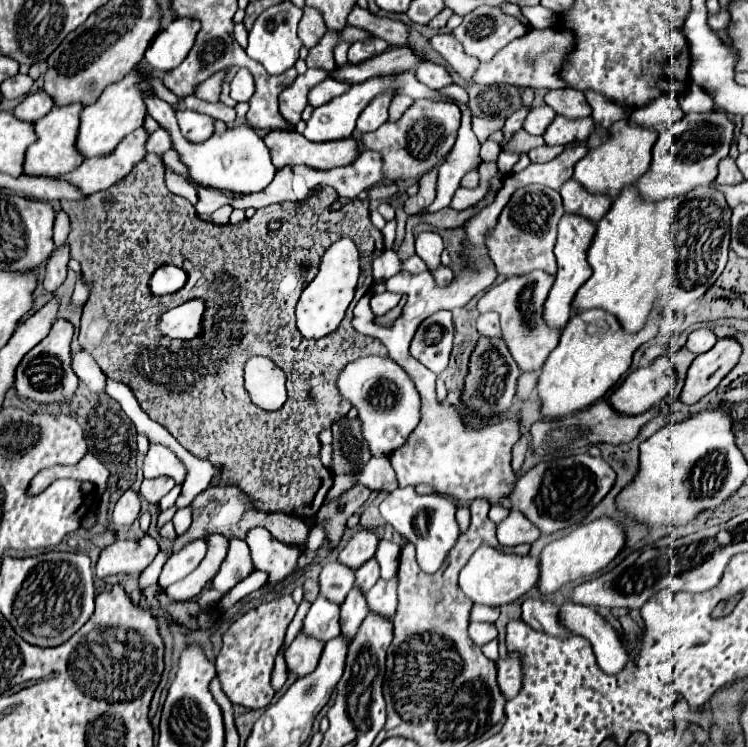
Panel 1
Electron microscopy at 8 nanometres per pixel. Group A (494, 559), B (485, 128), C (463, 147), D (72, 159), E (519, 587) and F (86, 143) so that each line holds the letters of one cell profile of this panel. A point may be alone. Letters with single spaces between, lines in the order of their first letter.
A E
B
C
D
F

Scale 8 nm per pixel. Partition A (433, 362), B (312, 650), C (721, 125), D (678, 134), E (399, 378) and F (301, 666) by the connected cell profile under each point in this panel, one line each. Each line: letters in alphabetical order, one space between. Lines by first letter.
A
B F
C D
E

